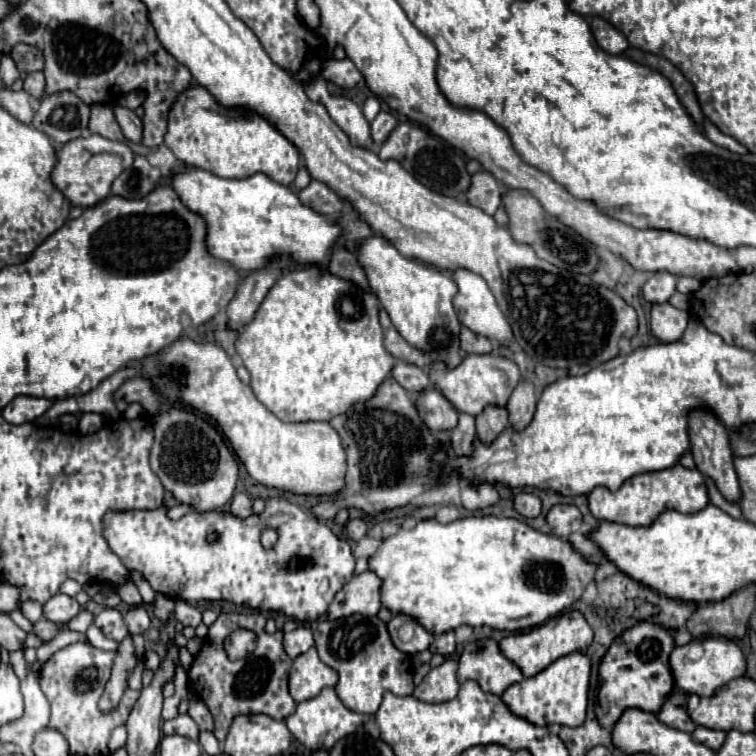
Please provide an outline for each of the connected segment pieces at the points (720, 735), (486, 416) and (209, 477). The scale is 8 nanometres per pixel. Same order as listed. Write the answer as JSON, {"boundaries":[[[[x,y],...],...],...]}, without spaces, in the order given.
{"boundaries":[[[[696,727],[692,737],[698,743],[704,743],[706,747],[712,747],[714,751],[720,751],[720,747],[726,741],[726,733],[724,731],[714,731],[714,729],[706,729],[706,727]]],[[[488,407],[476,415],[476,439],[484,445],[490,445],[504,429],[508,427],[508,411],[506,407]]],[[[170,407],[170,409],[162,411],[160,415],[156,415],[154,445],[150,449],[150,465],[152,465],[152,471],[160,477],[164,489],[172,491],[172,495],[180,503],[188,503],[196,511],[212,511],[212,509],[226,505],[232,499],[236,481],[238,481],[238,461],[236,461],[234,453],[230,451],[228,443],[224,441],[222,433],[216,429],[214,423],[210,423],[208,419],[204,419],[202,415],[198,415],[192,409]]]]}

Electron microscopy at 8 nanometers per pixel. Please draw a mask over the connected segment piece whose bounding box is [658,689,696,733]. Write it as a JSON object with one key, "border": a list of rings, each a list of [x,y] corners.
{"border":[[[672,691],[672,695],[668,695],[664,707],[658,713],[658,719],[674,729],[692,733],[694,731],[694,723],[692,719],[688,719],[688,711],[686,711],[686,693],[684,691]]]}

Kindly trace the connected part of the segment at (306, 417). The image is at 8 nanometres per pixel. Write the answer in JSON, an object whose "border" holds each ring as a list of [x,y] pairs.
{"border":[[[304,267],[304,269],[294,269],[286,275],[282,275],[274,287],[268,291],[264,303],[260,305],[256,317],[252,319],[252,323],[248,323],[242,331],[240,337],[236,341],[236,351],[244,361],[244,367],[250,371],[252,375],[252,389],[254,395],[260,399],[260,403],[264,403],[280,421],[284,423],[302,423],[302,421],[330,421],[336,415],[342,415],[344,411],[348,411],[354,403],[364,403],[368,399],[372,399],[372,395],[376,395],[380,383],[384,383],[384,379],[390,375],[392,367],[396,365],[396,359],[392,359],[392,355],[386,351],[384,341],[382,341],[382,327],[378,321],[378,299],[372,293],[362,291],[360,287],[356,287],[354,283],[348,283],[346,279],[340,279],[332,273],[322,273],[318,267]]]}

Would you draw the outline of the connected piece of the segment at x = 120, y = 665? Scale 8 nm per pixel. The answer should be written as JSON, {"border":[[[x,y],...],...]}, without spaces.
{"border":[[[128,635],[128,637],[120,643],[120,647],[118,647],[118,651],[116,651],[112,675],[110,675],[110,679],[108,679],[108,683],[106,683],[106,689],[104,689],[104,693],[102,693],[102,697],[100,697],[100,703],[98,703],[104,713],[114,711],[116,705],[120,703],[122,693],[126,691],[128,681],[130,681],[130,677],[132,677],[132,673],[134,673],[134,667],[136,667],[136,647],[134,647],[132,637]]]}

